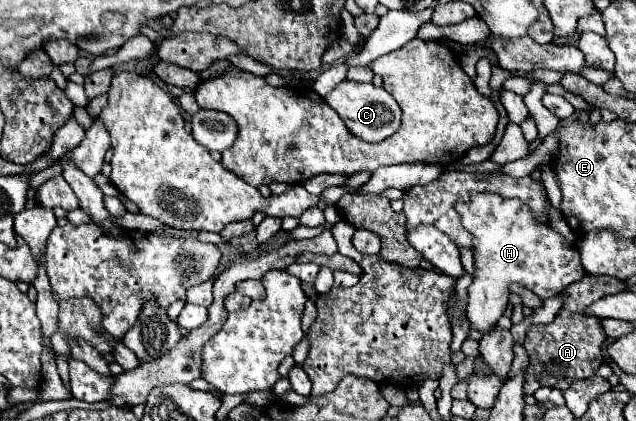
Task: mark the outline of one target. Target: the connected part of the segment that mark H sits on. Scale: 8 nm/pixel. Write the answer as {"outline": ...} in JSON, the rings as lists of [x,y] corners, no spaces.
{"outline":[[[474,193],[470,203],[456,203],[456,211],[462,217],[462,225],[474,235],[474,279],[472,285],[468,287],[468,321],[474,331],[486,335],[498,319],[506,311],[508,303],[508,285],[512,281],[524,285],[526,289],[534,291],[538,297],[554,297],[562,293],[568,285],[580,281],[586,271],[582,267],[578,249],[568,245],[560,233],[556,233],[550,225],[540,225],[534,223],[530,209],[520,201],[520,199],[504,199],[494,193]]]}

